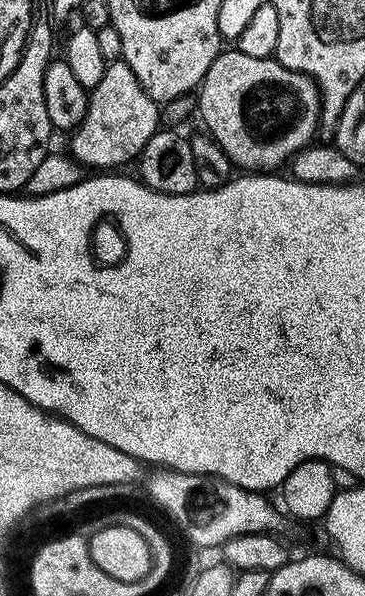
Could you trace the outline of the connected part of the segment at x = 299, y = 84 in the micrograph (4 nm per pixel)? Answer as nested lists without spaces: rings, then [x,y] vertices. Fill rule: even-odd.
[[[236,49],[230,51],[223,50],[212,61],[212,65],[208,69],[208,73],[196,91],[196,111],[197,114],[202,114],[202,123],[205,130],[208,132],[211,139],[220,145],[220,149],[229,157],[231,164],[235,168],[241,169],[246,173],[274,173],[279,169],[285,168],[290,160],[294,158],[296,153],[300,153],[306,147],[311,146],[315,142],[314,130],[319,130],[320,127],[320,108],[322,98],[318,96],[318,86],[309,75],[301,75],[298,71],[289,71],[284,69],[284,65],[280,65],[277,59],[271,57],[269,59],[261,59],[260,57],[248,57],[248,53],[240,53]]]

